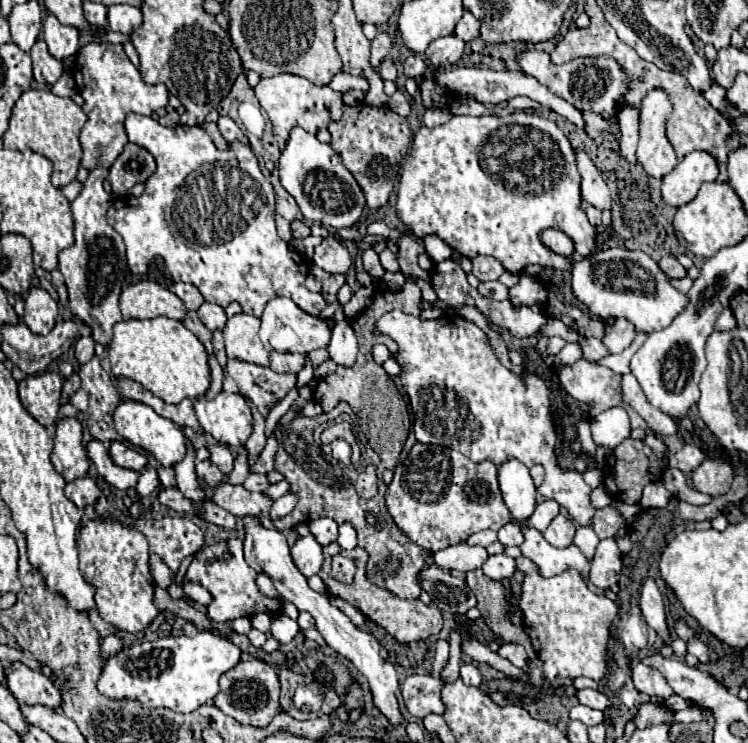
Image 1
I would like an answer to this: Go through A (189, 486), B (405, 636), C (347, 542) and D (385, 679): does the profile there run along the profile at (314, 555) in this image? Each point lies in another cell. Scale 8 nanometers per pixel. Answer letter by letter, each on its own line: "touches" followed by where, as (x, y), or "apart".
A: apart
B: touches (323, 559)
C: apart
D: touches (296, 565)

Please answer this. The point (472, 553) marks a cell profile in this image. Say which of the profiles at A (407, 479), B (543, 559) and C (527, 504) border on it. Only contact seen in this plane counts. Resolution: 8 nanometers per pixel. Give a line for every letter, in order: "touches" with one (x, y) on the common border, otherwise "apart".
A: touches (449, 546)
B: apart
C: apart

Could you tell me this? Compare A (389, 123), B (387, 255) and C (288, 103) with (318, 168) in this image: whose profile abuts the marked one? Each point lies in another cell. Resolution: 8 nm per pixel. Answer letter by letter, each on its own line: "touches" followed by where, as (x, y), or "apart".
A: touches (351, 173)
B: apart
C: touches (300, 128)

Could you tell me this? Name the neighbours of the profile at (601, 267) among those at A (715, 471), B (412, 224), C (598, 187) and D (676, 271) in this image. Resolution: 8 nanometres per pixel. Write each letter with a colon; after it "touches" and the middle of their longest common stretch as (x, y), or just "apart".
A: apart
B: touches (581, 259)
C: apart
D: touches (663, 270)

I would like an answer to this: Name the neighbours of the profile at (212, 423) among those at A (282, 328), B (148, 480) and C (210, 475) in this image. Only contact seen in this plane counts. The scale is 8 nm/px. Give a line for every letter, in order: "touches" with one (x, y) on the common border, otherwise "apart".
A: apart
B: apart
C: apart

